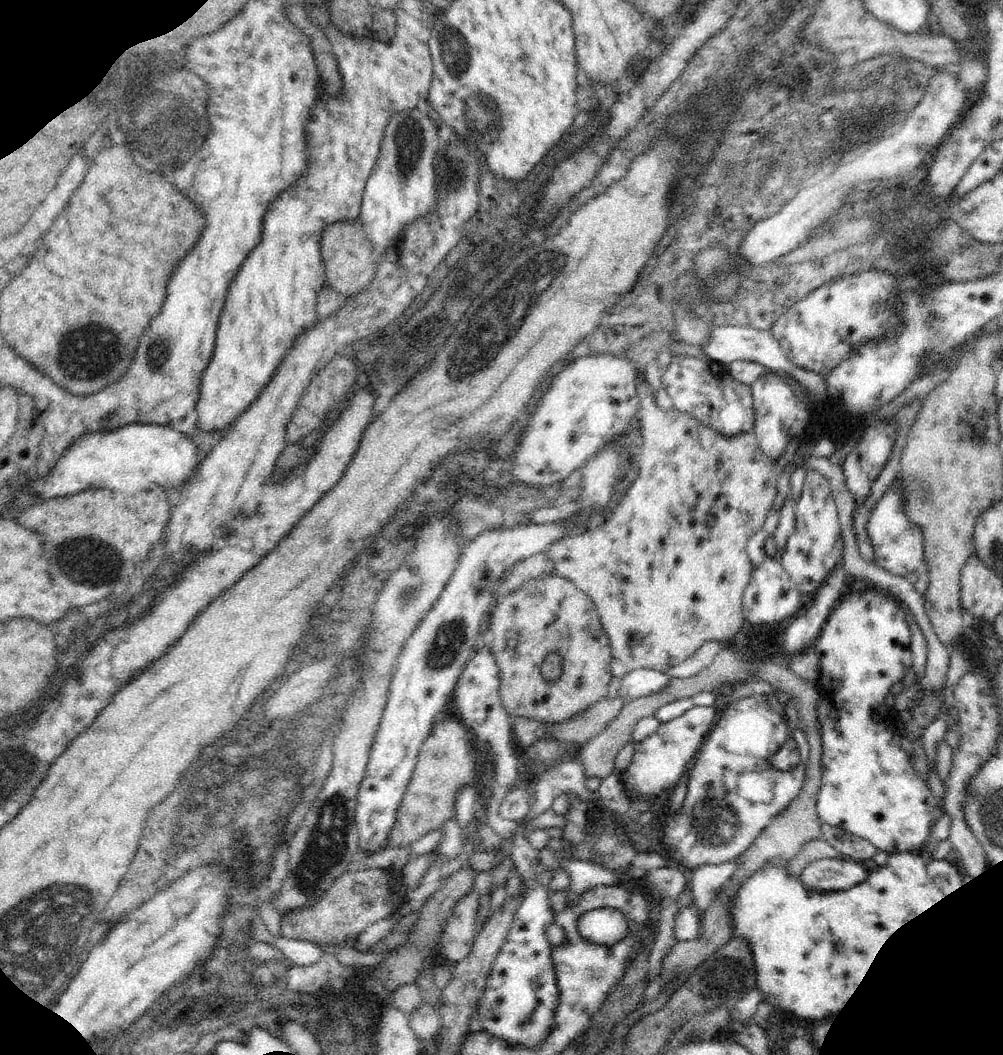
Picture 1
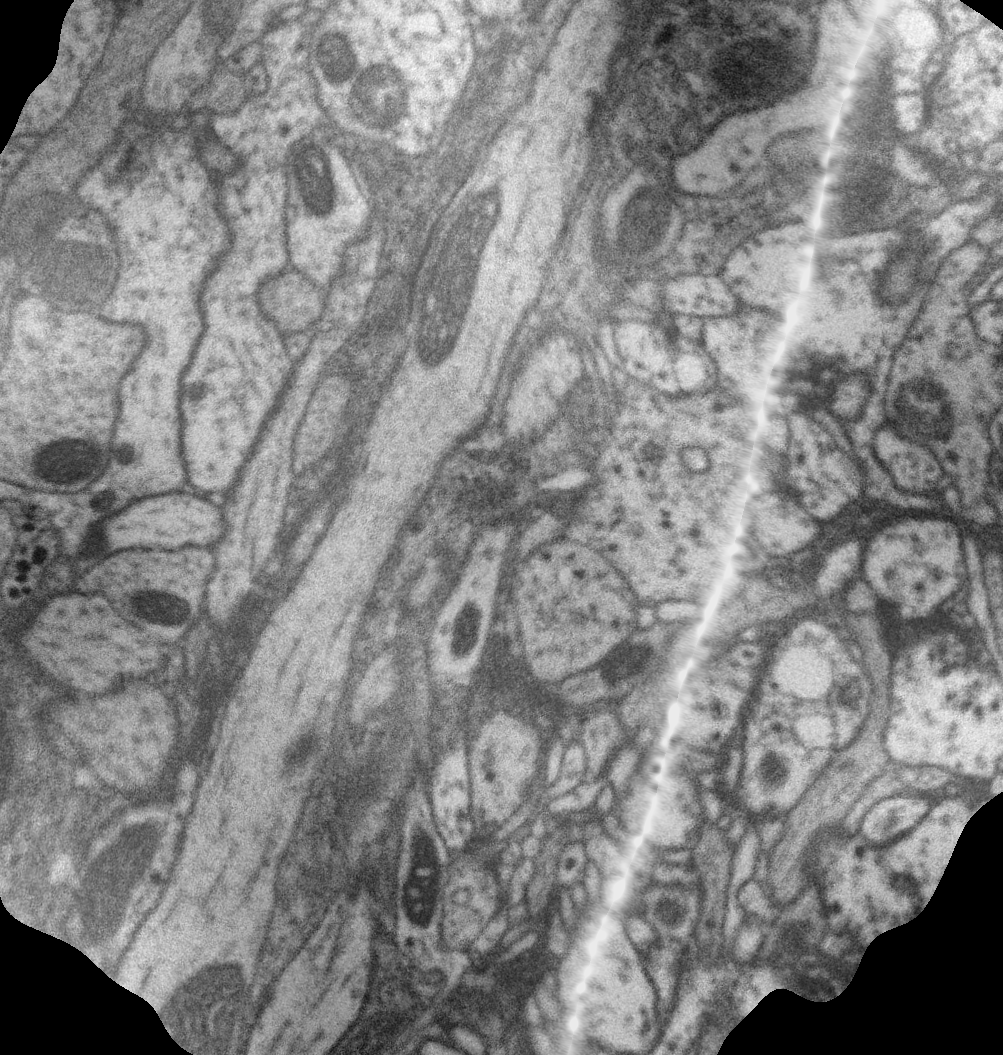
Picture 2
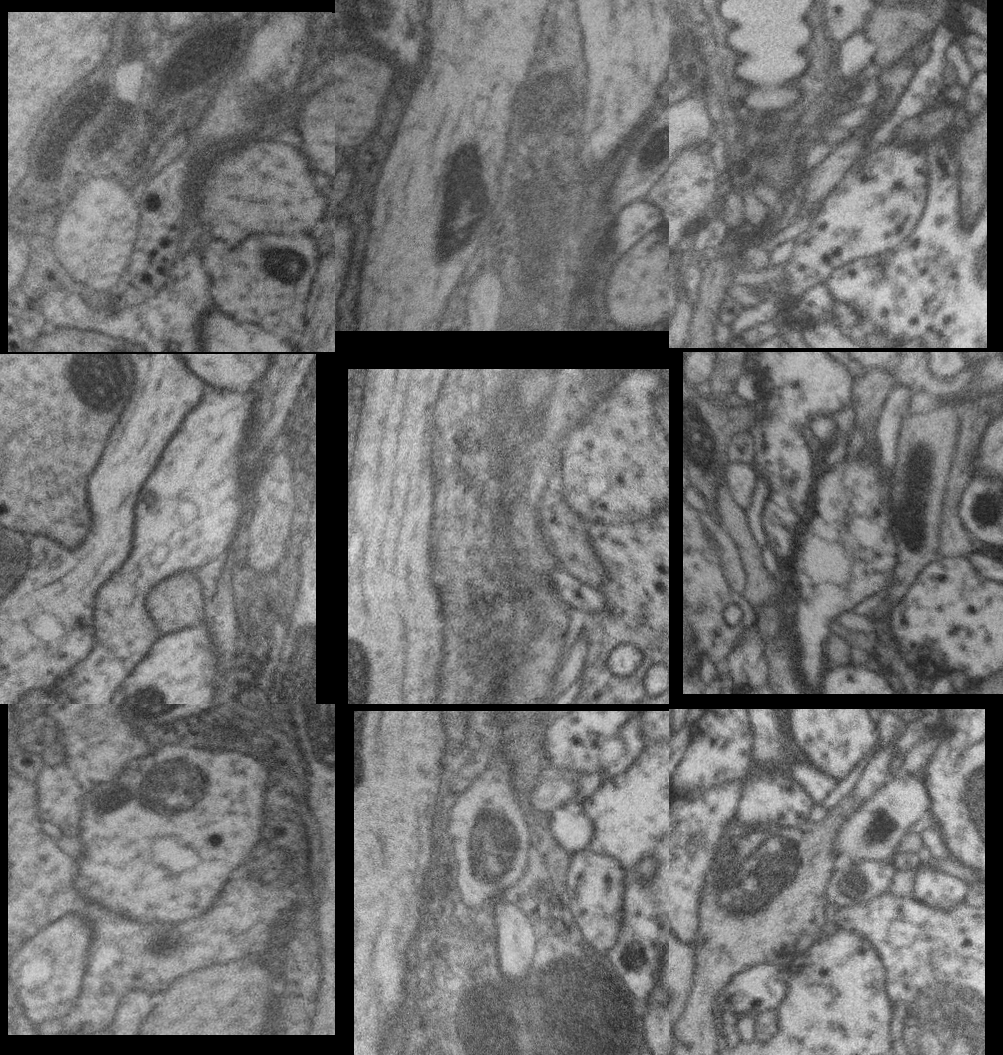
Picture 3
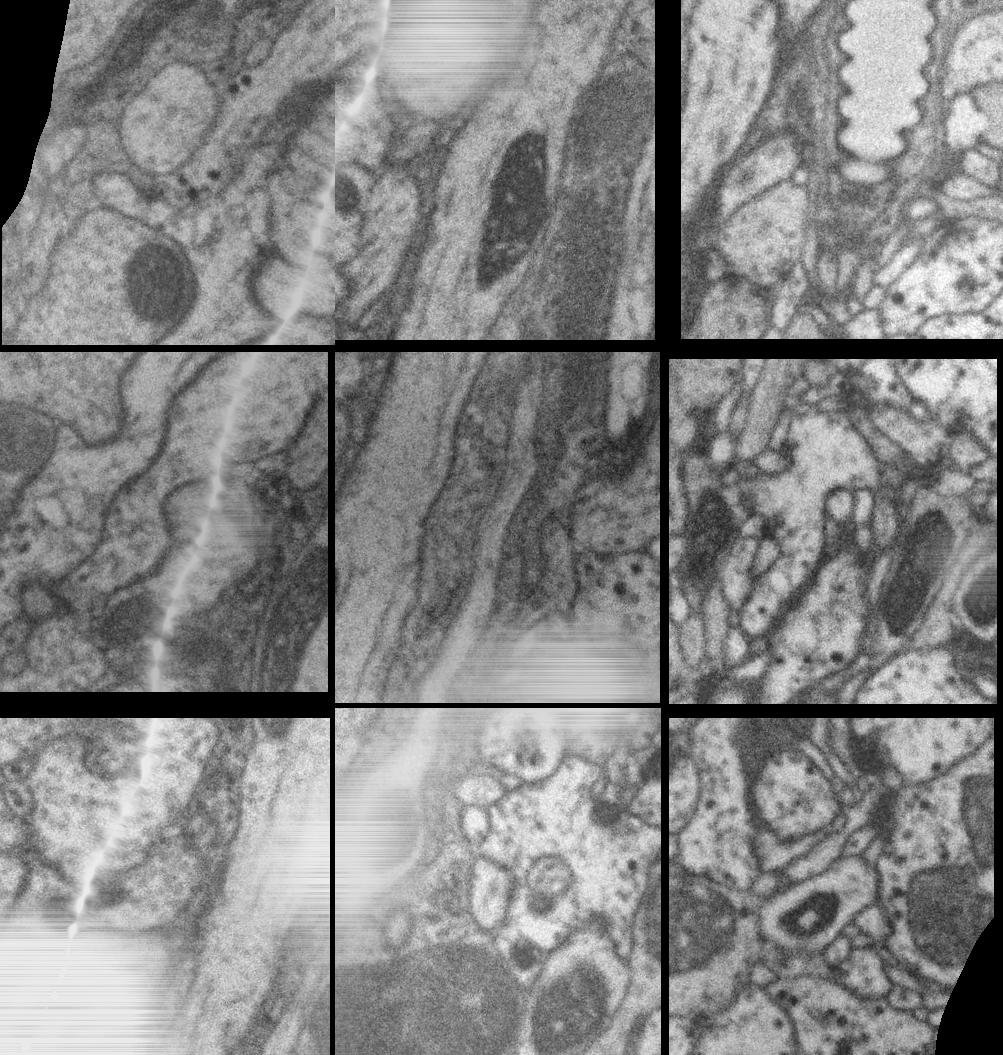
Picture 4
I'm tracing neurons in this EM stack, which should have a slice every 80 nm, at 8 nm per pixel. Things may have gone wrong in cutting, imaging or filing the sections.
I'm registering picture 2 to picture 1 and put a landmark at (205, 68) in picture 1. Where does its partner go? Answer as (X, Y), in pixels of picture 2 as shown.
(91, 200)

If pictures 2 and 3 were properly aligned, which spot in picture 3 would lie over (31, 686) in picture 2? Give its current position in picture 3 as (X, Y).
(219, 122)

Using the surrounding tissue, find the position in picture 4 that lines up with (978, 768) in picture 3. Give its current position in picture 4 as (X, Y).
(929, 874)

